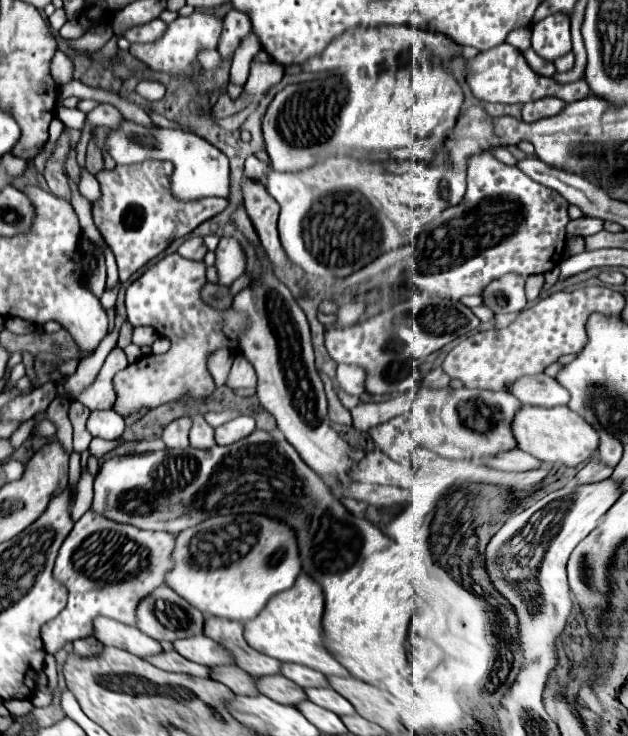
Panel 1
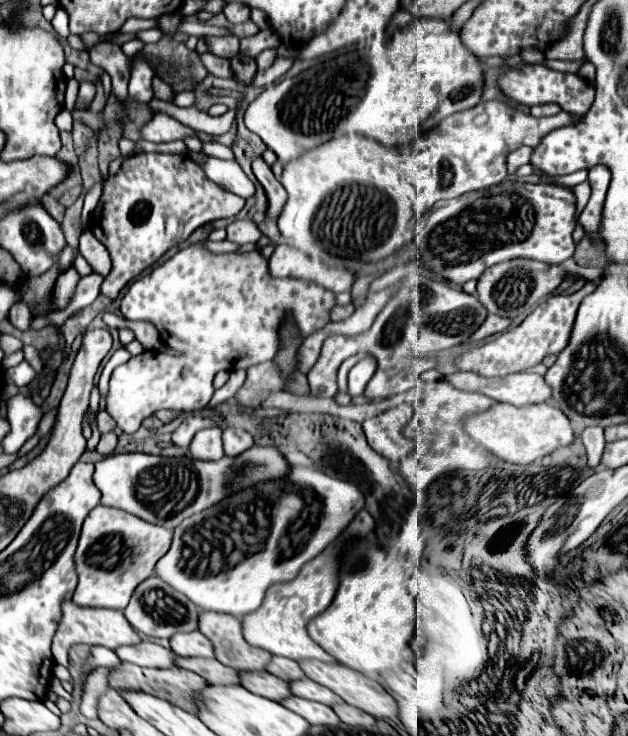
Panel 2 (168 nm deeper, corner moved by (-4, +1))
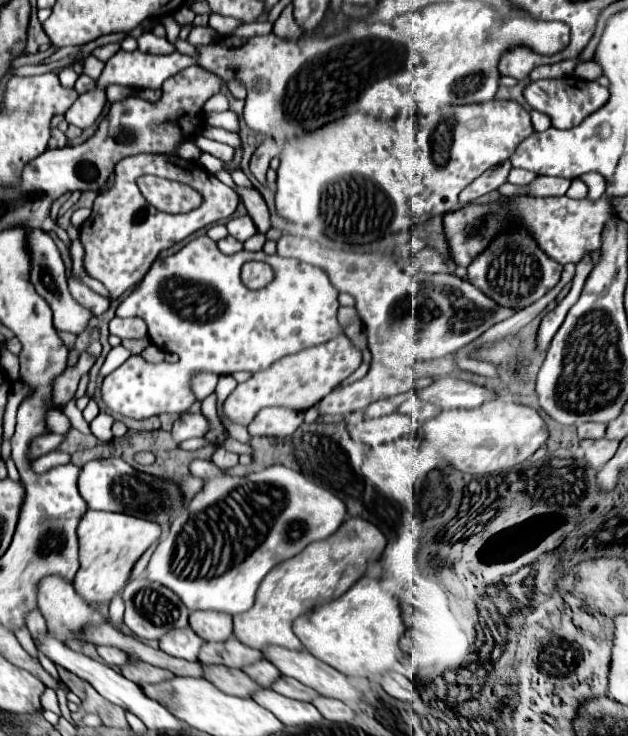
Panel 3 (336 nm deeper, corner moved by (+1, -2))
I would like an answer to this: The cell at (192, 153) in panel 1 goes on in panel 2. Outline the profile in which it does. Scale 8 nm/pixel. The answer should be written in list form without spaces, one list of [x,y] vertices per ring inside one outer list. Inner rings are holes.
[[[209,157],[203,165],[205,175],[219,183],[223,189],[239,195],[239,197],[253,197],[255,195],[255,185],[251,179],[243,173],[243,169],[237,165],[237,161],[223,161],[217,157]]]

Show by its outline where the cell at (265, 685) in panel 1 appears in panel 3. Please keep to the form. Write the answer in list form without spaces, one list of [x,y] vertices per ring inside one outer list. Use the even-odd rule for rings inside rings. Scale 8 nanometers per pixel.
[[[206,666],[206,680],[216,684],[222,692],[232,694],[232,696],[242,696],[248,698],[254,692],[262,690],[258,682],[254,682],[246,672],[226,668],[226,666]]]

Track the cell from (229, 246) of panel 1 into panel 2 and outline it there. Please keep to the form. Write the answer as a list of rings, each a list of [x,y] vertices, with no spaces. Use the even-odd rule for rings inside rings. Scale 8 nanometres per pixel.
[[[245,219],[245,221],[233,221],[227,225],[227,239],[239,245],[255,243],[259,237],[261,237],[261,231],[253,221]]]

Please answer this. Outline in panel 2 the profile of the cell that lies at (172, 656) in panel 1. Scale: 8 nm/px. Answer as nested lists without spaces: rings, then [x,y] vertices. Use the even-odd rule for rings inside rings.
[[[141,641],[137,645],[125,645],[115,649],[117,657],[127,663],[135,663],[141,667],[173,667],[175,653],[171,649],[165,649],[151,641]]]

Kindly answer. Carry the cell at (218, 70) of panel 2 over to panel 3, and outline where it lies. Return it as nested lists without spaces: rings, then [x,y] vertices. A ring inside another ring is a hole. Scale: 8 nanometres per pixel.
[[[144,32],[138,38],[138,50],[148,54],[172,54],[176,48],[166,38],[156,38],[152,32]]]

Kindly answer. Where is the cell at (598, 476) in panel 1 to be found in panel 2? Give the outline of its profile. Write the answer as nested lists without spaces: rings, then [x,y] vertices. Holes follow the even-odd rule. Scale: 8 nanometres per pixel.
[[[585,427],[581,433],[583,445],[587,449],[589,455],[589,467],[597,467],[603,447],[605,447],[605,437],[603,437],[603,429],[601,427]]]

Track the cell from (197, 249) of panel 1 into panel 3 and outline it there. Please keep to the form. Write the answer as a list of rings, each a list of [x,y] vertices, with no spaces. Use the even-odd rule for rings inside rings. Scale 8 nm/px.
[[[226,236],[226,238],[222,238],[222,240],[218,242],[218,248],[220,248],[220,252],[224,252],[224,254],[234,254],[234,252],[240,252],[240,250],[242,250],[242,242],[234,240],[232,236]]]

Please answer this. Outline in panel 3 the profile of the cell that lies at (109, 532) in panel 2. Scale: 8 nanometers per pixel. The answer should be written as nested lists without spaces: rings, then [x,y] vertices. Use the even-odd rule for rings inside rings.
[[[88,510],[78,524],[80,542],[80,570],[74,578],[74,590],[88,604],[110,604],[116,594],[126,586],[130,572],[138,558],[162,538],[162,528],[142,518],[118,512]]]

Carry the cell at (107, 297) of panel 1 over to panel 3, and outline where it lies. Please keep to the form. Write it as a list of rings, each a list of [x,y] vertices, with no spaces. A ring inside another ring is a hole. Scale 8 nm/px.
[[[114,318],[110,322],[110,334],[124,338],[134,338],[140,340],[144,336],[148,336],[148,328],[146,322],[142,318]]]

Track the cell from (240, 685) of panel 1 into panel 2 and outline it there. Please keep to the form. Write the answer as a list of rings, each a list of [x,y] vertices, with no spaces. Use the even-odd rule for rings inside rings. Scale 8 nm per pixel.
[[[175,657],[175,665],[189,669],[197,675],[203,675],[211,685],[233,685],[239,683],[239,675],[235,669],[219,663],[217,659],[203,657]]]

